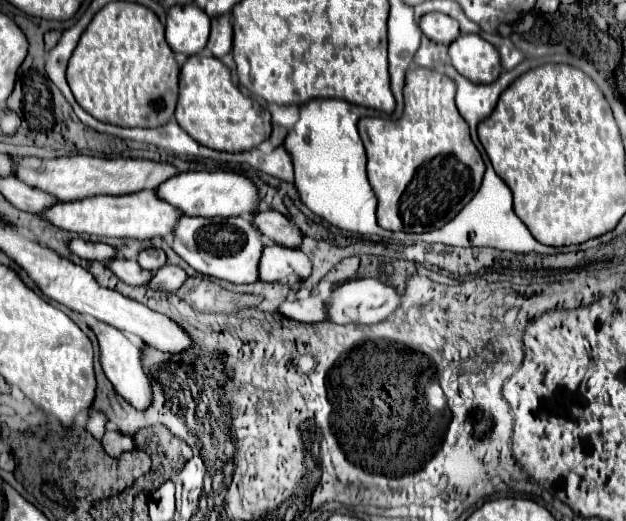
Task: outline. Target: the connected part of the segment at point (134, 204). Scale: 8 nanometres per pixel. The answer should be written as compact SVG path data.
M154 190L134 192L128 196L90 196L76 202L56 202L54 206L40 212L40 218L68 232L78 232L88 236L106 236L106 238L136 238L136 240L150 240L154 236L162 236L162 238L170 236L180 216L182 214L176 212L176 208L158 200Z

